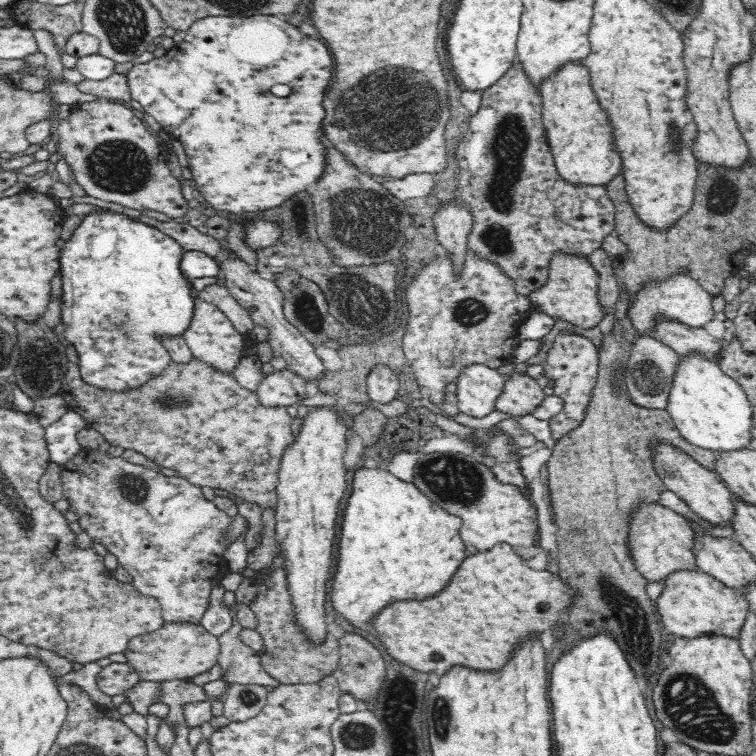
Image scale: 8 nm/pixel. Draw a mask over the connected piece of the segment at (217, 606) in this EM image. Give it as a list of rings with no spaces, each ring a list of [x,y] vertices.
[[[221,584],[216,585],[211,592],[212,595],[209,596],[208,608],[202,615],[199,623],[210,634],[219,637],[224,632],[230,630],[234,620],[232,619],[230,611],[222,605],[222,595],[225,592],[224,587]]]

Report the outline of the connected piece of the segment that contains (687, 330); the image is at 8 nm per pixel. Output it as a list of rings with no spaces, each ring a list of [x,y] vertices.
[[[660,317],[655,322],[655,326],[656,327],[651,328],[651,337],[669,346],[682,357],[696,351],[696,353],[710,358],[710,356],[714,356],[714,354],[720,354],[721,350],[725,347],[722,343],[722,338],[720,339],[716,338],[716,336],[712,336],[712,334],[709,334],[703,327],[688,327],[686,324],[682,324],[676,320],[666,319],[666,317]]]

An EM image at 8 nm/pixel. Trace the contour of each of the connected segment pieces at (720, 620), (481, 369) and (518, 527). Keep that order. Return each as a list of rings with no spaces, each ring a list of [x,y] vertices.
[[[702,569],[674,571],[662,582],[663,590],[655,600],[662,626],[676,637],[696,638],[704,635],[726,635],[739,638],[741,626],[749,611],[748,601],[736,591],[708,575]]]
[[[484,364],[464,367],[456,382],[459,410],[474,418],[492,414],[496,410],[496,400],[504,390],[505,377]]]
[[[422,452],[415,457],[412,483],[422,491],[434,504],[440,505],[445,512],[458,516],[462,520],[459,535],[463,543],[472,544],[478,551],[490,550],[495,544],[509,544],[516,554],[523,559],[530,559],[543,551],[540,546],[539,518],[535,503],[526,498],[522,491],[513,484],[502,484],[496,480],[494,473],[486,465],[476,461],[472,456],[452,452]]]

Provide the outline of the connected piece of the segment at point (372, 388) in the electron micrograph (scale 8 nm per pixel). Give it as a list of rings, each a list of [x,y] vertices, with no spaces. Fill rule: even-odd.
[[[375,365],[370,369],[368,379],[368,395],[372,401],[382,405],[389,404],[398,396],[400,390],[397,374],[386,365]]]

